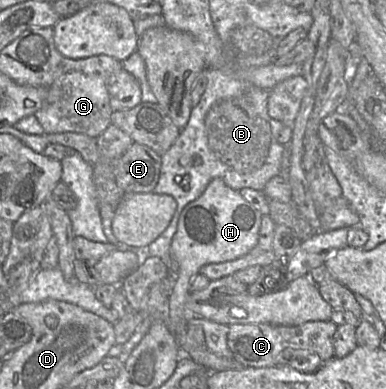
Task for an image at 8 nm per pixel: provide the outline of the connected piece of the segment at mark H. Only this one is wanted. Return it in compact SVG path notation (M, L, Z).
M214 178L203 194L188 203L178 219L177 230L174 234L170 254L176 265L176 284L169 300L168 327L175 335L180 352L192 358L196 363L206 367L211 372L228 369L243 369L246 366L233 356L226 358L217 356L204 346L192 346L187 340L186 302L191 293L190 282L207 264L222 263L235 260L250 252L258 242L262 220L261 212L244 199L239 191L227 186L221 178Z

